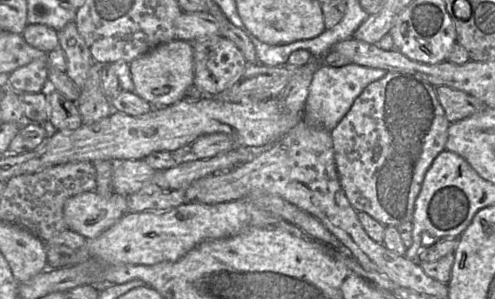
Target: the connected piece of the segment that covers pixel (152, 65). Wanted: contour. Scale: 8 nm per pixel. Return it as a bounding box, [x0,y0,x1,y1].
[130,38,194,107]

